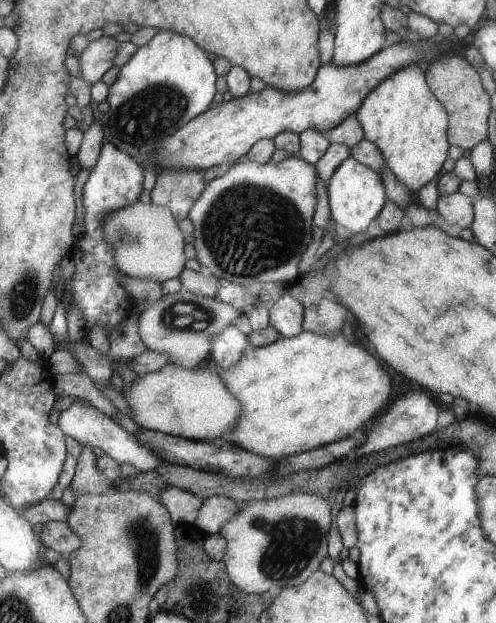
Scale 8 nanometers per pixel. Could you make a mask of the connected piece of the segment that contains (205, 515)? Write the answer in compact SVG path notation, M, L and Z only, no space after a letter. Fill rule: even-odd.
M211 496L202 501L202 508L193 525L206 536L219 532L220 528L238 514L240 504L225 496Z

